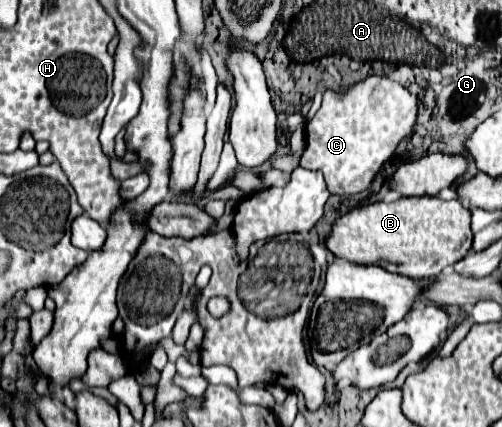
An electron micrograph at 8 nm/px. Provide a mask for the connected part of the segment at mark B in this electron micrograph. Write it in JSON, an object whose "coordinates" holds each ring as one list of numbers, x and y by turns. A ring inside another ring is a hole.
{"coordinates":[[405,196,395,202,375,202,353,208,345,216,337,218,331,236,327,238,327,248,339,258,357,264,377,264,389,272,405,274,415,280,435,278,445,266,459,262,471,250,471,246,471,210,465,208,459,200,441,200,437,196]]}

